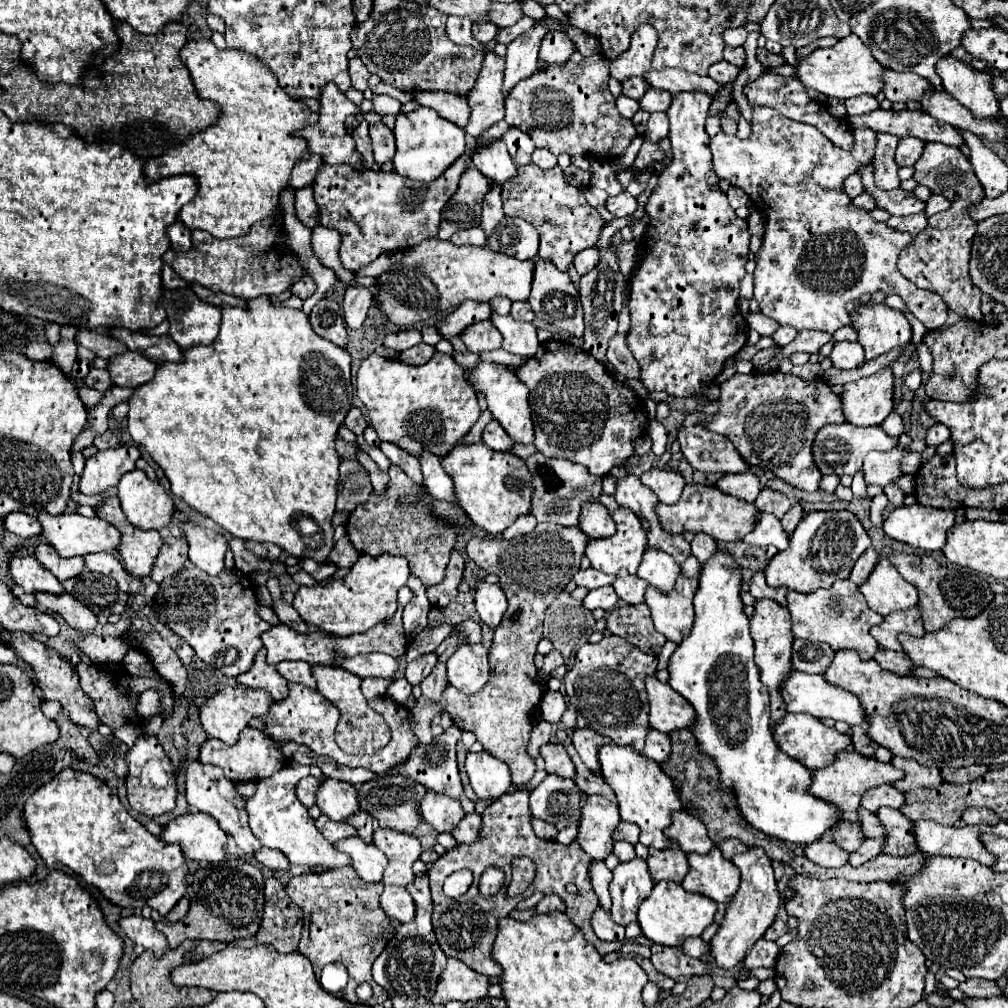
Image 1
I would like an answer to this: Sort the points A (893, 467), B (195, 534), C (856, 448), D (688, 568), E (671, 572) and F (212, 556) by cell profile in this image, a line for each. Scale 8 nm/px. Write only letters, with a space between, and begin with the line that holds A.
A
B F
C
D
E

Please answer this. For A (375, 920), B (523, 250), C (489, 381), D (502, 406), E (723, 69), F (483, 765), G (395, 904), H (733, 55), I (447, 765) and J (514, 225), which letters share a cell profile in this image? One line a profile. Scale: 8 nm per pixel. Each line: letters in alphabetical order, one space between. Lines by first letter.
A
B J
C D
E
F
G
H
I

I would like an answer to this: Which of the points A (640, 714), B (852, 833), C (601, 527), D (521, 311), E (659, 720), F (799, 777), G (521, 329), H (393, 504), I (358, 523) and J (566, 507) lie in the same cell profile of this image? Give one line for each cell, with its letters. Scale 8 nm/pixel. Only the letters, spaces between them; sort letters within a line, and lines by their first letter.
A
B
C
D
E
F
G
H I
J

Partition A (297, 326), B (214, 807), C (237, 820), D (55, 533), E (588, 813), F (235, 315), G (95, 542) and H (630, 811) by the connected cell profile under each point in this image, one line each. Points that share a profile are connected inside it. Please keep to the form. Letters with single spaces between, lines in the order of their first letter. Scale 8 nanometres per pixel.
A F
B C
D G
E
H

